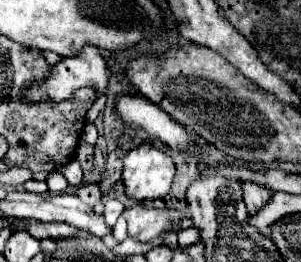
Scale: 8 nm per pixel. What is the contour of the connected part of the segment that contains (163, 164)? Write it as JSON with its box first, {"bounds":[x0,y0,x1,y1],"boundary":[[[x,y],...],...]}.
{"bounds":[122,142,176,200],"boundary":[[[142,142],[124,156],[122,182],[126,194],[136,200],[162,198],[168,194],[176,164],[170,154],[156,148],[152,142]]]}

